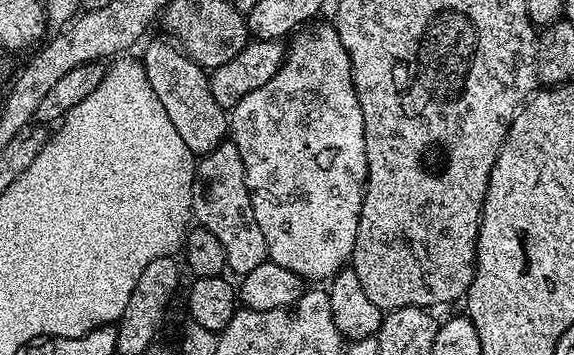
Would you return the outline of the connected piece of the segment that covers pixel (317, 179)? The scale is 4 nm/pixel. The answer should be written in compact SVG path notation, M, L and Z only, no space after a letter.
M318 22L318 27L310 26L301 29L288 40L285 60L267 85L255 89L255 93L247 93L239 105L231 108L231 142L239 149L239 157L245 166L245 180L251 197L251 209L255 209L255 221L259 221L259 229L263 229L263 237L269 246L269 259L275 265L283 265L283 269L291 269L303 281L309 279L332 280L353 258L353 246L359 229L361 206L365 200L365 177L369 174L367 157L365 156L365 130L363 129L363 109L359 105L357 90L353 84L351 61L349 54L339 41L339 33L332 22Z

